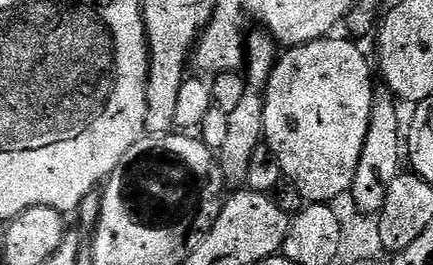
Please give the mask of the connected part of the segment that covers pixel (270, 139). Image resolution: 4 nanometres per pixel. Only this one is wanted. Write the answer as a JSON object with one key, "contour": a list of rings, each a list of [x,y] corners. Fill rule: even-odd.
{"contour":[[[336,37],[315,38],[313,42],[302,43],[300,46],[285,49],[277,57],[276,66],[272,69],[268,86],[264,90],[264,142],[274,152],[274,156],[284,173],[284,178],[291,185],[296,186],[298,192],[302,192],[305,203],[308,204],[332,204],[337,201],[335,198],[340,198],[343,194],[345,197],[351,191],[352,181],[358,168],[358,160],[362,156],[362,144],[366,140],[366,128],[370,124],[370,108],[372,107],[374,89],[374,83],[372,83],[372,74],[374,78],[373,67],[372,70],[368,67],[368,58],[356,47],[359,45],[355,41],[349,40],[347,37],[344,37],[345,39]]]}

